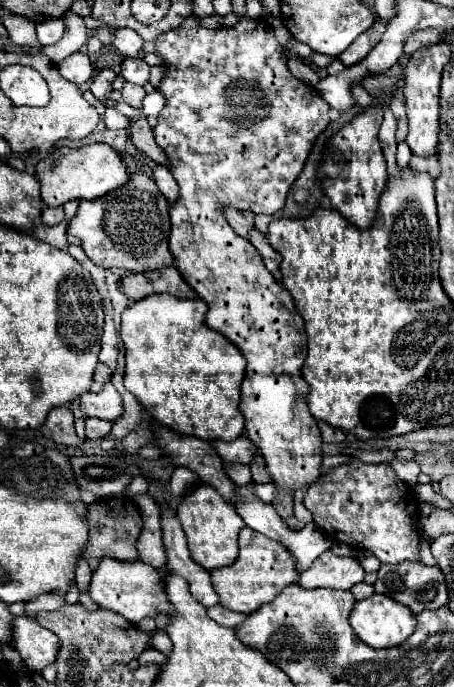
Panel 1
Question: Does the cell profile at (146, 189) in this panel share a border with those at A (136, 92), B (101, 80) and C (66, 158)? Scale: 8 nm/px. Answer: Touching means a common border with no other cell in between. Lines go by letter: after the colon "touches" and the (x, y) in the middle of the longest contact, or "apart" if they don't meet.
A: apart
B: apart
C: touches (107, 192)

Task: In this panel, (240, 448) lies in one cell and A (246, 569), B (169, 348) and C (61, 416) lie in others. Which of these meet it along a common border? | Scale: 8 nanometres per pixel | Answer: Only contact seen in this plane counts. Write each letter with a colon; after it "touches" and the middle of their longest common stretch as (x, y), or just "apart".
A: apart
B: touches (229, 440)
C: apart

